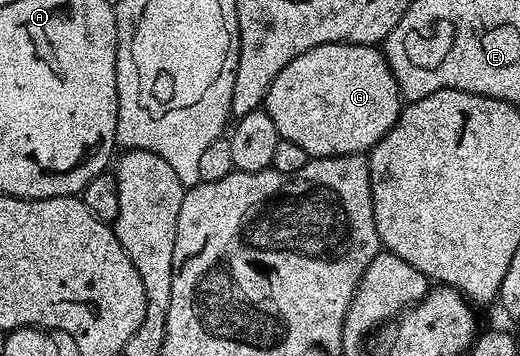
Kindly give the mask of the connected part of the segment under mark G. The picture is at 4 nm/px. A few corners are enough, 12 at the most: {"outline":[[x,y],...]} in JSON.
{"outline":[[318,45],[262,108],[308,158],[366,154],[403,110],[382,48]]}

